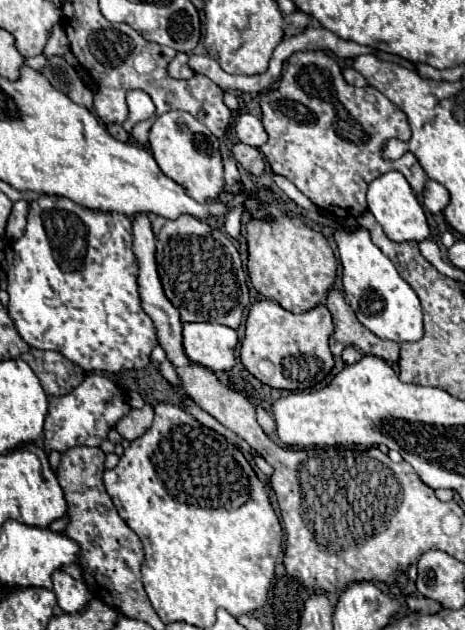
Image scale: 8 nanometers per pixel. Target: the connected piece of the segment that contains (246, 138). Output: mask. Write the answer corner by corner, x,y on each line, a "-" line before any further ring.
243,113
239,117
235,131
237,131
237,139
251,147
261,147
267,141
267,133
261,119
251,113

